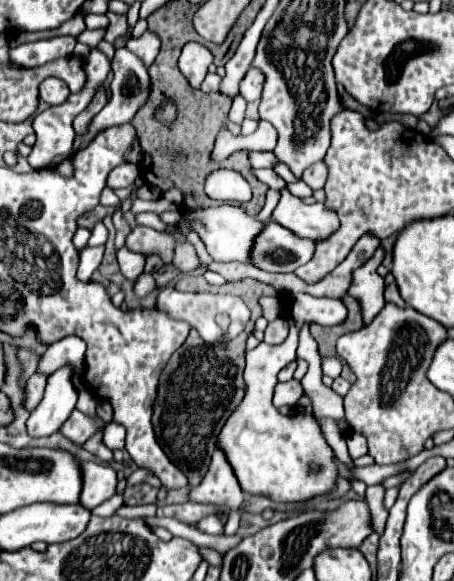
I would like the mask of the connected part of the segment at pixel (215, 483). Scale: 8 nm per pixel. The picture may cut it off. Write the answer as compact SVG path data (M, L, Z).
M216 445L206 478L202 480L204 484L190 488L188 498L194 502L210 502L210 504L222 504L222 506L232 508L224 527L224 534L233 535L239 528L240 521L236 508L242 504L244 494L240 490L234 470L227 460L224 450Z

